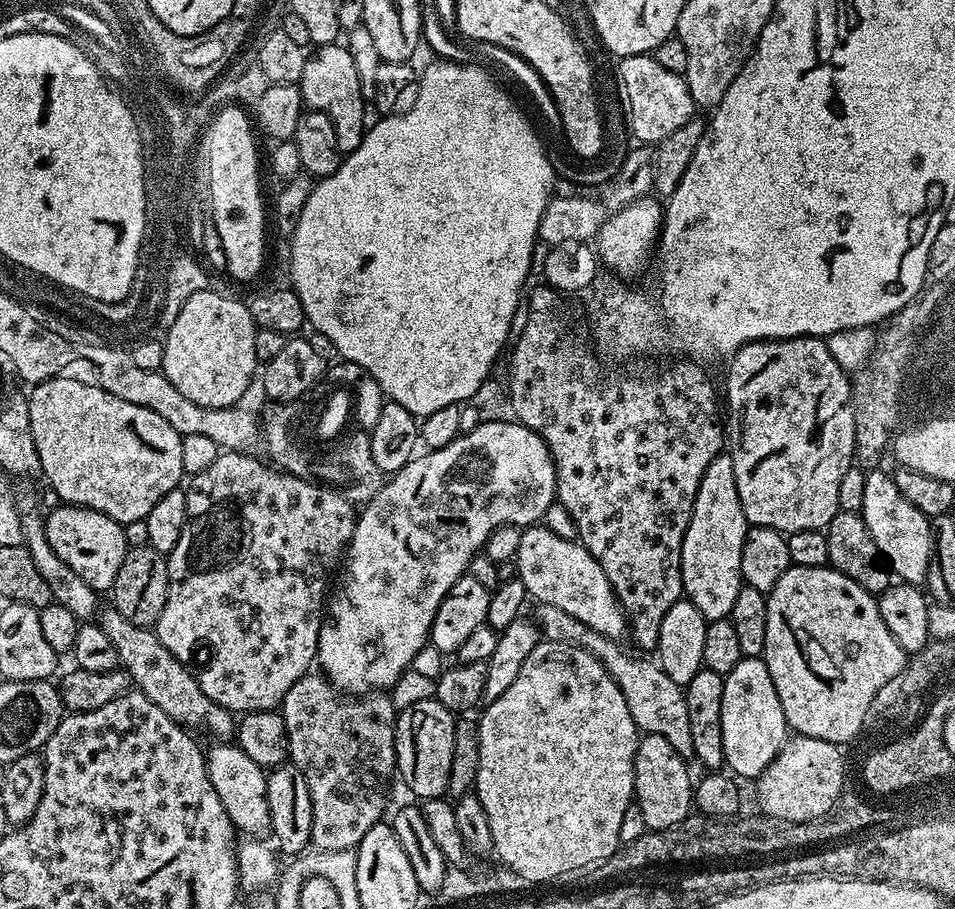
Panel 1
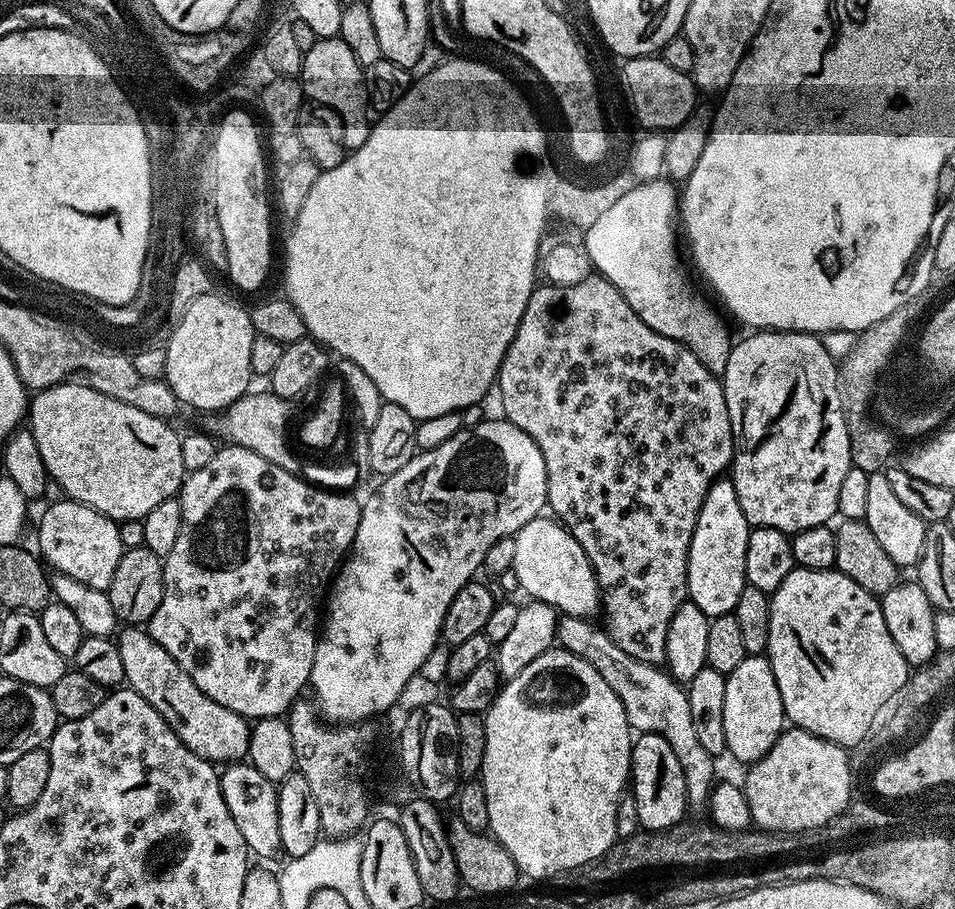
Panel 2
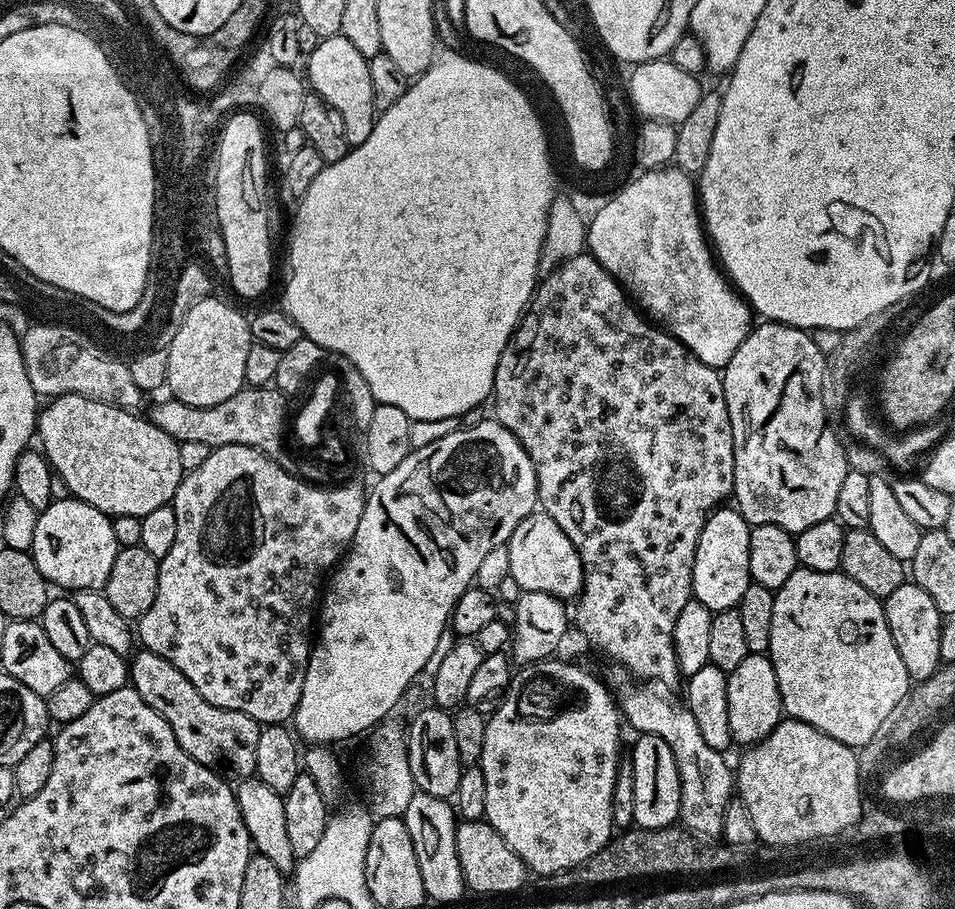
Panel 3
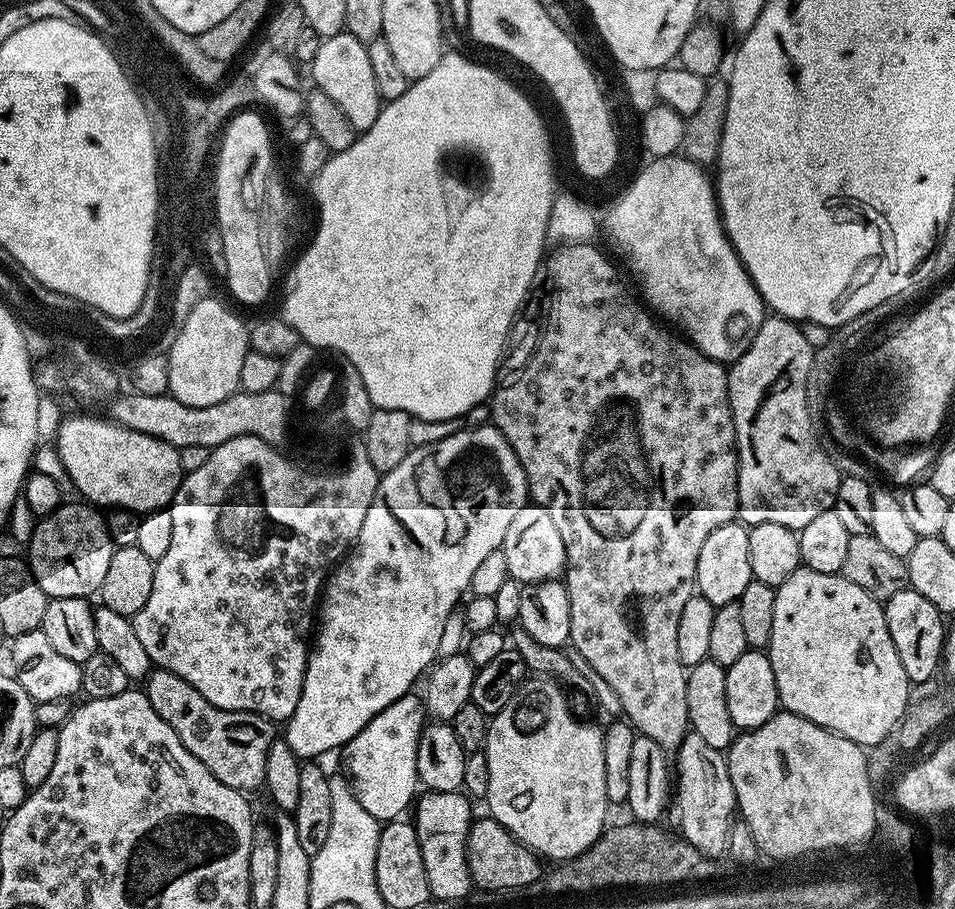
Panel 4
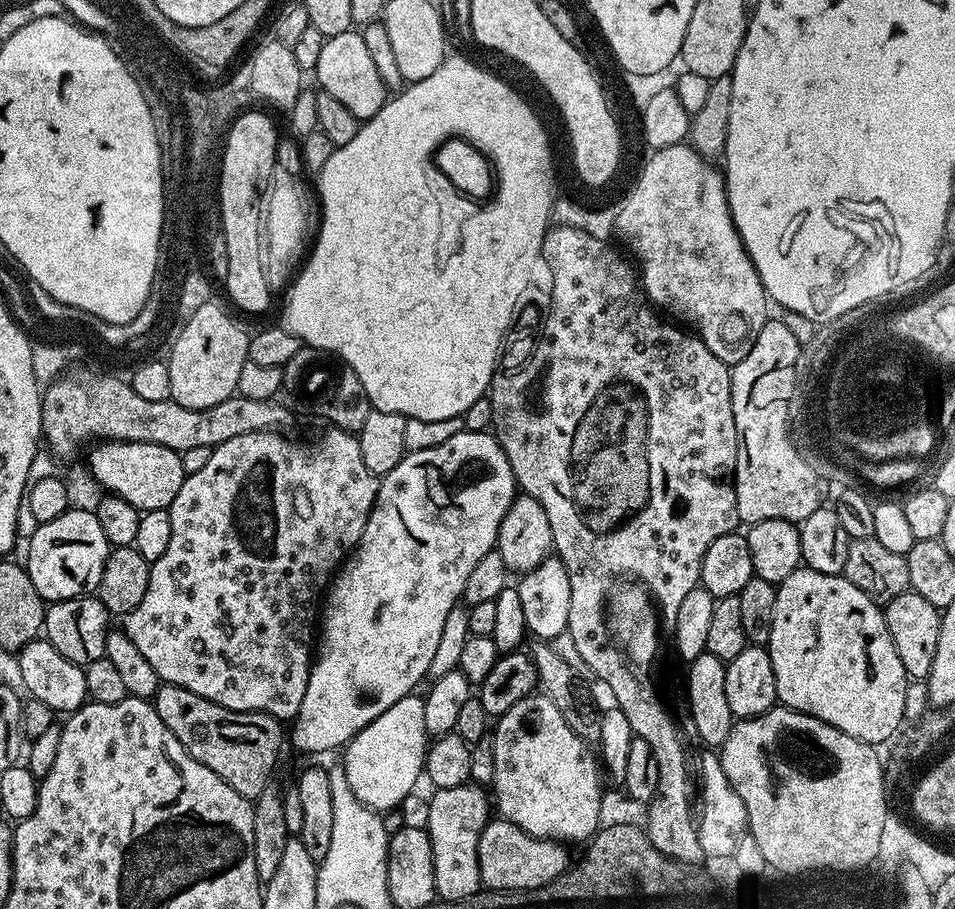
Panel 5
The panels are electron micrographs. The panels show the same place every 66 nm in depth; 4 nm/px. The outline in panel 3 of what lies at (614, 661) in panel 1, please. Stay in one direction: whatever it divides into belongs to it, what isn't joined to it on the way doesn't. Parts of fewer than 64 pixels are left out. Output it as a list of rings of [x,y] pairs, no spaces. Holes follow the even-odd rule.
[[[609,665],[605,683],[615,693],[618,706],[625,721],[637,733],[653,733],[662,737],[674,750],[674,762],[678,766],[680,779],[680,818],[679,823],[693,836],[716,838],[723,830],[723,816],[727,804],[734,798],[734,772],[724,759],[725,753],[714,750],[703,740],[703,735],[695,723],[694,714],[677,695],[668,695],[663,687],[637,682],[624,667]]]

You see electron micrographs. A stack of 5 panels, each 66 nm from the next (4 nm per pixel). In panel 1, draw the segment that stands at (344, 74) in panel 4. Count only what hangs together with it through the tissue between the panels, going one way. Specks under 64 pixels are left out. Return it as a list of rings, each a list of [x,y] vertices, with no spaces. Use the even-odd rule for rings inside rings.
[[[343,43],[322,44],[315,51],[316,53],[313,51],[309,55],[302,70],[302,78],[298,85],[300,96],[311,111],[326,114],[326,118],[334,122],[338,150],[341,154],[347,154],[363,142],[366,131],[366,123],[364,124],[366,101],[362,94],[362,86],[358,82],[358,69],[354,67],[354,58],[350,58]]]

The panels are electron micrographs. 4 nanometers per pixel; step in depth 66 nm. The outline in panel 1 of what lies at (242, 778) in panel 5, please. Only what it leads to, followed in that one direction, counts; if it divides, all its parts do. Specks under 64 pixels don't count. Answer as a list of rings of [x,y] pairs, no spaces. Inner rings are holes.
[[[111,606],[99,609],[98,623],[102,630],[106,630],[110,642],[114,642],[114,650],[118,650],[119,667],[128,673],[131,683],[138,691],[146,698],[150,698],[150,702],[154,702],[158,710],[162,710],[162,714],[166,714],[176,724],[187,726],[189,729],[205,724],[216,738],[228,738],[233,735],[233,713],[218,706],[210,698],[206,698],[206,694],[192,677],[191,670],[182,662],[178,662],[178,658],[174,658],[174,654],[170,654],[166,646],[162,646],[162,642],[156,637],[152,628],[134,626],[134,622],[122,618],[122,614],[118,614],[118,610]]]

